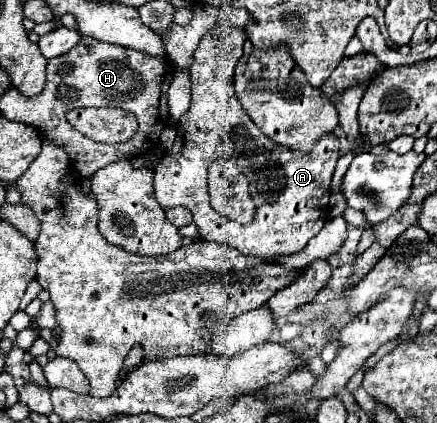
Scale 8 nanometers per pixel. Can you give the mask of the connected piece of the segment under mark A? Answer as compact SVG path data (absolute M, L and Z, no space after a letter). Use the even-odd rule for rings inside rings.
M217 25L213 27L213 31L209 31L209 35L205 35L205 39L201 39L199 47L193 53L193 63L191 63L191 107L189 111L179 119L177 125L177 137L171 149L165 151L165 155L161 157L159 165L153 169L155 173L155 197L159 201L159 205L169 211L169 207L185 207L193 213L193 223L199 229L199 235L205 241L215 241L215 243L223 243L223 245L231 245L235 249L239 249L243 255L247 257L263 257L263 259L273 259L279 255L293 255L299 253L309 239L313 239L325 225L325 221L329 219L329 183L333 177L333 169L335 163L339 159L339 139L333 133L325 133L313 147L313 151L309 153L301 153L295 149L281 147L275 145L269 137L265 137L255 123L251 121L251 117L245 113L245 109L241 107L235 89L233 89L233 75L235 75L235 67L239 57L243 55L243 43L245 43L245 31L235 29L235 27L223 27ZM231 149L241 149L239 157L235 157L233 161L237 165L245 165L245 177L249 181L249 193L251 199L255 203L255 217L249 225L239 225L237 221L219 215L217 211L213 211L211 203L209 203L209 193L207 193L207 169L215 159L221 159L223 155L229 157ZM247 153L247 163L241 161L241 157Z

